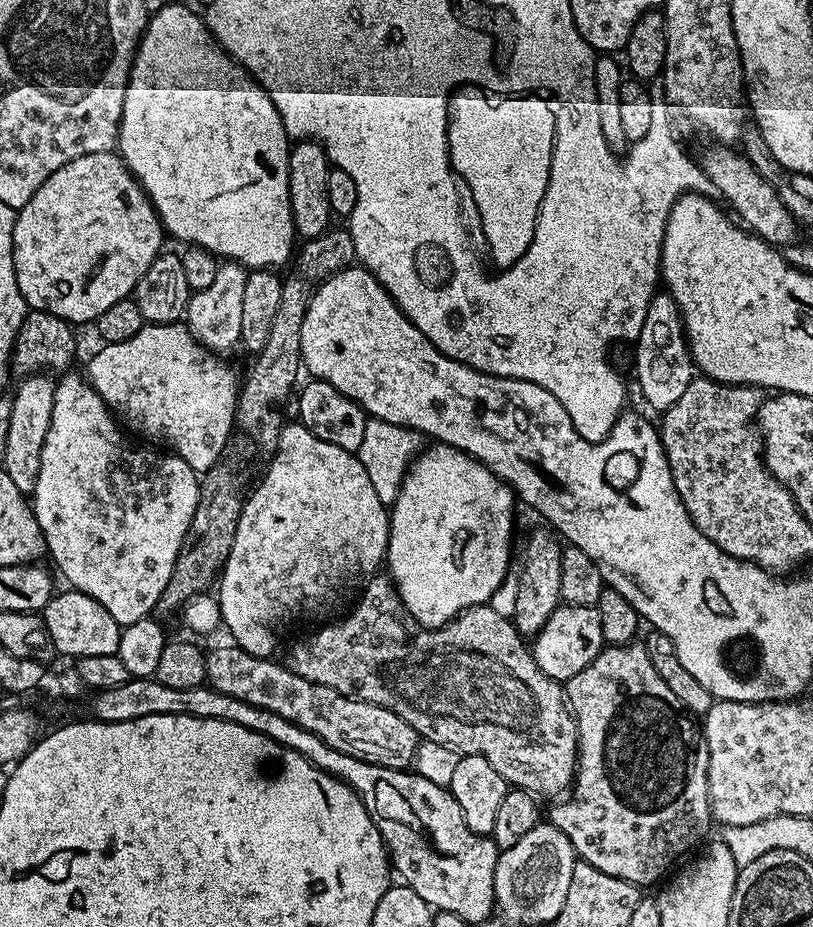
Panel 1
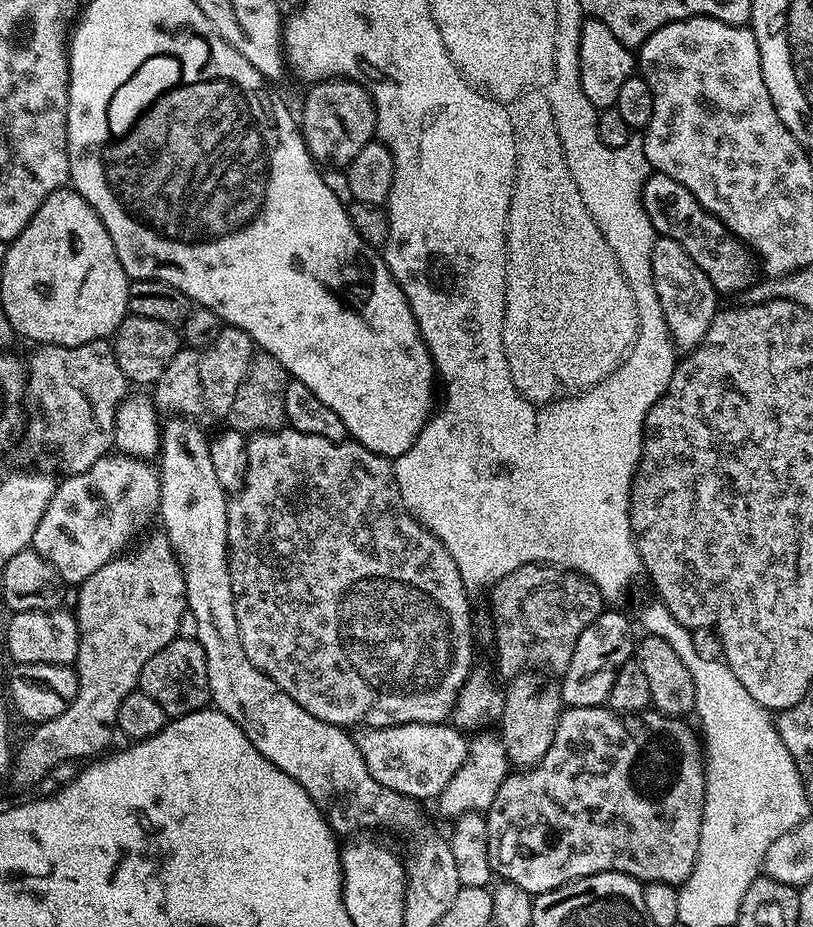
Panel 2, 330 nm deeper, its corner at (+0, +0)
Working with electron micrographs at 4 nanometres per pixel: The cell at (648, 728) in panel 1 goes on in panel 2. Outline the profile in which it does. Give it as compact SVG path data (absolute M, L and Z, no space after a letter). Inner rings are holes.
M607 706L565 707L546 758L535 768L509 774L488 808L488 851L495 875L533 894L599 872L621 872L649 884L683 884L698 858L706 781L702 740L688 723L655 710L624 715Z

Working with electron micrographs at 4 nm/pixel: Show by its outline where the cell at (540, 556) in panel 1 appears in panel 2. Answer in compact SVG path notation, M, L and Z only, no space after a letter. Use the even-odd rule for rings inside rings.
M536 670L519 672L507 683L508 688L503 689L504 709L498 735L506 746L509 765L516 770L535 768L542 758L546 758L546 750L550 750L550 742L554 742L554 730L560 721L560 685L555 679L540 675L544 674Z

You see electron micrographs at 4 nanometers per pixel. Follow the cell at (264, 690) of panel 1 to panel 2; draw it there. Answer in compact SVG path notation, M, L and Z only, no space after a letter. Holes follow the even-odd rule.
M410 722L385 728L365 728L355 733L354 739L366 762L366 770L374 774L378 783L407 796L413 802L435 801L440 792L446 790L446 782L450 782L450 778L454 778L454 774L458 774L466 762L470 743L465 733L448 722Z

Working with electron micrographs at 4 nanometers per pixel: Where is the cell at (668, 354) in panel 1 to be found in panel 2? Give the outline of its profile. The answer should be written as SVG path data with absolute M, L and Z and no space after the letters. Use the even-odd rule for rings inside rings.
M661 236L654 242L652 251L652 269L654 270L654 290L658 290L658 298L662 302L662 314L666 314L666 324L672 335L672 342L681 353L687 354L698 347L702 338L706 338L706 330L710 330L710 322L714 322L718 305L718 293L715 286L702 274L698 262L674 242L674 238Z

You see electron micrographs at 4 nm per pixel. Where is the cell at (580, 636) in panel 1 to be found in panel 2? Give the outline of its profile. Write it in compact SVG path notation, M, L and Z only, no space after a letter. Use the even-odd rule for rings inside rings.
M611 610L601 612L598 618L594 618L594 622L590 622L590 626L586 626L586 630L582 630L582 634L578 634L574 654L570 654L570 666L566 666L562 679L559 681L561 701L570 708L601 707L607 701L610 686L614 686L614 678L618 678L618 670L622 670L624 663L633 659L633 656L634 636L632 640L631 622L620 612L611 612Z

